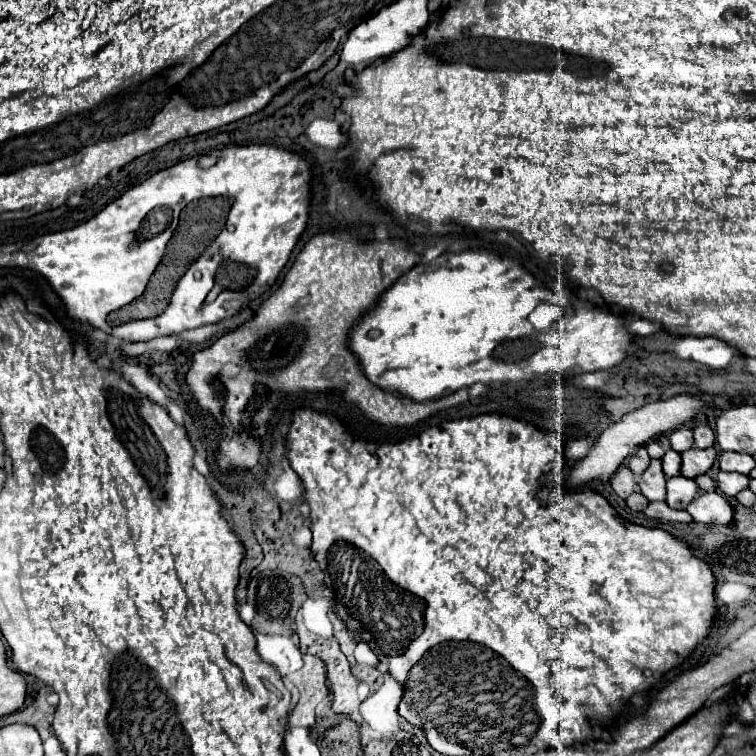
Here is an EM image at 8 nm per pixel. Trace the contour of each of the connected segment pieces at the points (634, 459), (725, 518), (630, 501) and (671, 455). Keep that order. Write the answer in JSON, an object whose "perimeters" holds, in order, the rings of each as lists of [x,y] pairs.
{"perimeters":[[[[638,447],[634,455],[628,457],[628,469],[634,473],[634,475],[642,475],[650,465],[650,457],[646,453],[644,447]]],[[[716,491],[702,493],[696,497],[686,511],[694,517],[698,523],[716,523],[716,525],[728,525],[732,521],[732,507],[730,503]]],[[[632,493],[632,495],[626,499],[626,505],[628,505],[632,511],[644,511],[646,505],[648,505],[648,499],[646,499],[642,493]]],[[[670,449],[670,451],[662,457],[662,465],[664,465],[664,475],[666,475],[666,477],[680,475],[680,465],[682,465],[680,453],[676,453],[676,451]]]]}

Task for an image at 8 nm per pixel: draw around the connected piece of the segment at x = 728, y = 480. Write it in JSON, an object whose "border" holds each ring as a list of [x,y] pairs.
{"border":[[[720,471],[718,479],[716,479],[718,489],[728,497],[734,497],[738,491],[746,489],[748,481],[750,481],[750,477],[742,475],[742,473],[724,473],[724,471]]]}

